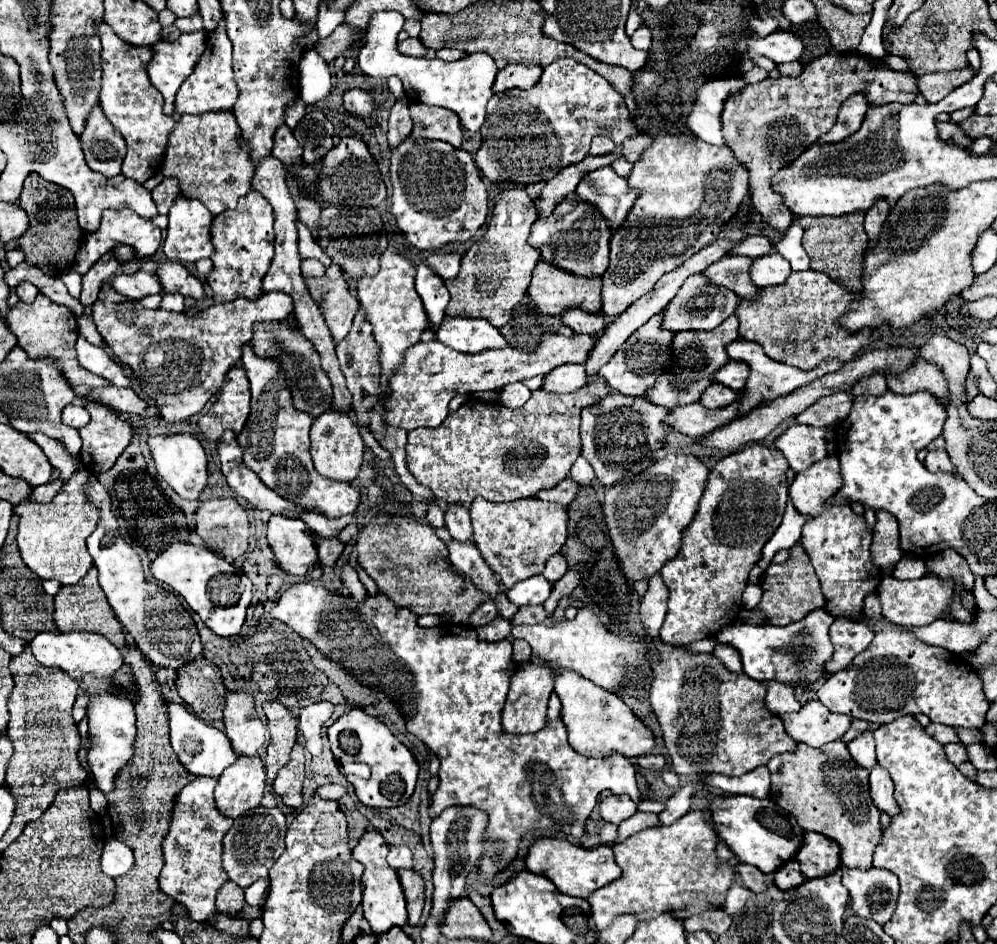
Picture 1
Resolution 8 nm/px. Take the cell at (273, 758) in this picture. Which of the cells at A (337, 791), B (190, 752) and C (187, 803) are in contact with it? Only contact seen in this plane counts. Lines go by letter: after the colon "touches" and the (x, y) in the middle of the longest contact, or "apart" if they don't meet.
A: apart
B: apart
C: apart

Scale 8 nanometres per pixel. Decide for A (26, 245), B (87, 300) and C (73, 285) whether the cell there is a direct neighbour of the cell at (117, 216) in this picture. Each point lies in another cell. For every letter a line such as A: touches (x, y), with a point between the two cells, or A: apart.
A: touches (78, 250)
B: touches (96, 261)
C: touches (77, 271)

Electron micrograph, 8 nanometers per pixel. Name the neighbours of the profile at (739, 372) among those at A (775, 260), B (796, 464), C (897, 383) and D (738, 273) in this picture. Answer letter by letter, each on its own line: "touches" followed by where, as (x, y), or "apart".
A: apart
B: apart
C: apart
D: apart

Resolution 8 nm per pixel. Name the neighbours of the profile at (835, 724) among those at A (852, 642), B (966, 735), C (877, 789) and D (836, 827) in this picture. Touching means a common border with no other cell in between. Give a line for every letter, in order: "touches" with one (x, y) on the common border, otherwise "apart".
A: apart
B: apart
C: apart
D: touches (810, 745)

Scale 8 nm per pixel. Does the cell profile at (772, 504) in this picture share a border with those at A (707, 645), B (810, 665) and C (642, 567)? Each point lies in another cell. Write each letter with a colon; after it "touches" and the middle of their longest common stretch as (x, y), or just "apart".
A: touches (700, 639)
B: touches (725, 626)
C: touches (688, 525)

